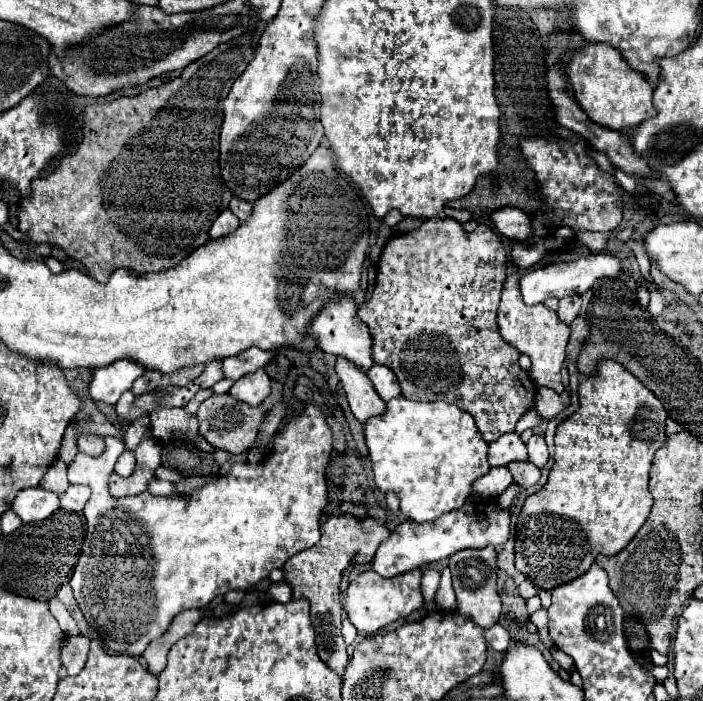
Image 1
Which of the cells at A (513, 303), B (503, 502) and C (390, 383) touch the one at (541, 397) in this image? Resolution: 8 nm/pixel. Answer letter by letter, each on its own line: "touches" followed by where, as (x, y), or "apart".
A: touches (552, 389)
B: apart
C: apart

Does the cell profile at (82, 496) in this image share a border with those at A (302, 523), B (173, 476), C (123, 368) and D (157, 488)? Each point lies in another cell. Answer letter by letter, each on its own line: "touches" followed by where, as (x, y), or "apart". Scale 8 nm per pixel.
A: touches (90, 492)
B: apart
C: apart
D: apart

